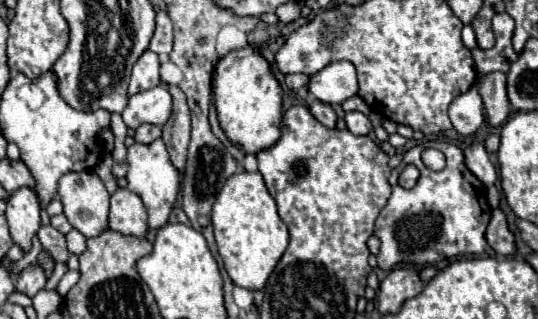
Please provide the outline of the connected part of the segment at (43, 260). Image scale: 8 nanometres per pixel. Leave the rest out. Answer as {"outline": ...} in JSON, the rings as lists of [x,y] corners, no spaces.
{"outline":[[[44,248],[40,250],[40,254],[38,254],[38,258],[36,258],[34,264],[38,264],[46,272],[46,278],[52,276],[52,272],[54,272],[54,260],[52,260],[52,256]]]}

